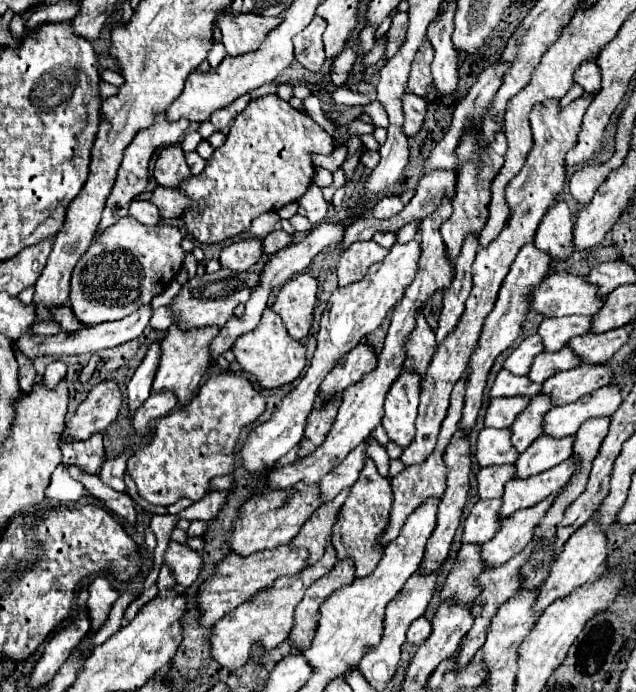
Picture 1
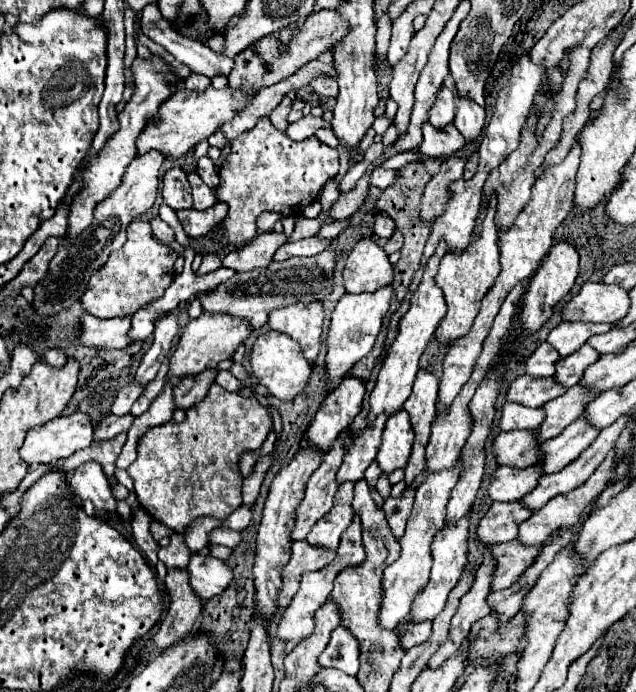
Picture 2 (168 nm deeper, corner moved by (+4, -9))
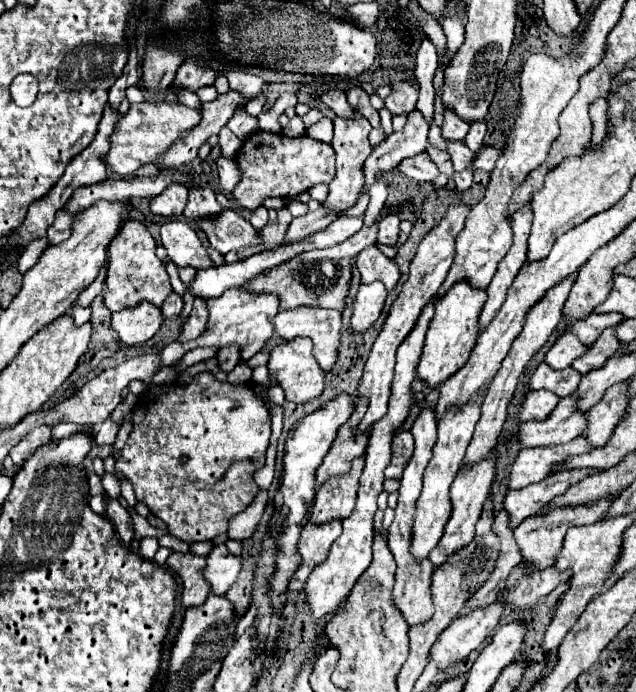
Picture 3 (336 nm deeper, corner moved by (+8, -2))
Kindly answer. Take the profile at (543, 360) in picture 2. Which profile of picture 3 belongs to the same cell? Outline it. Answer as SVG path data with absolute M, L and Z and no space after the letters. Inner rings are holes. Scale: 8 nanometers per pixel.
M564 332L564 334L560 334L560 336L556 338L556 342L552 344L552 348L546 352L544 362L546 362L548 366L552 366L552 368L562 370L562 368L572 366L572 362L574 362L576 358L584 356L586 352L588 352L588 346L582 344L582 342L576 338L576 334Z

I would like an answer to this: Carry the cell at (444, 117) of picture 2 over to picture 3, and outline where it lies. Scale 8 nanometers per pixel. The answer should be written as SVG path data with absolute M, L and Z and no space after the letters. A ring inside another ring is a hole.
M444 110L444 128L442 128L442 136L446 140L452 140L452 142L462 142L464 144L464 138L468 134L468 124L460 118L456 118L454 112L448 112Z

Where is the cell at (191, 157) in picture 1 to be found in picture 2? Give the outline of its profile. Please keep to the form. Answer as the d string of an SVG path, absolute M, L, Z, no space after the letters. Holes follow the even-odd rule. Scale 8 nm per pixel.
M196 171L188 173L188 181L192 187L192 197L194 197L194 209L208 209L216 203L214 191L200 179L200 175Z

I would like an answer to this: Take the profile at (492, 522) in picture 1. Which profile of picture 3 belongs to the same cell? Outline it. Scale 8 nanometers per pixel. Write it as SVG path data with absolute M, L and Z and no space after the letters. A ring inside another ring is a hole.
M572 468L572 470L560 470L546 480L526 486L522 490L510 490L504 500L504 510L510 514L510 524L516 528L522 520L536 516L548 502L552 502L556 496L562 496L572 484L580 482L582 478L596 474L600 470L592 468Z

